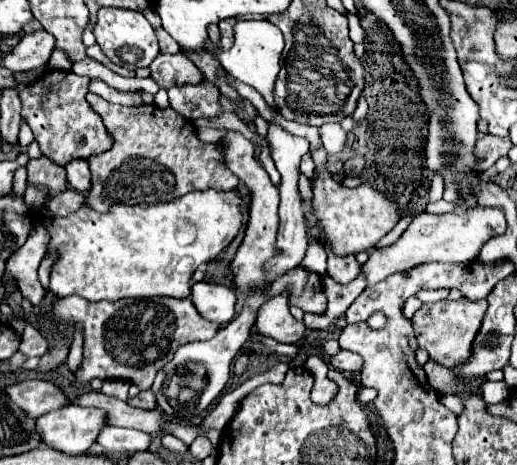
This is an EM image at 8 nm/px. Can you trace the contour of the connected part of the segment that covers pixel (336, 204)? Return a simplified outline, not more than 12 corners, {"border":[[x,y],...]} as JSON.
{"border":[[313,155],[313,215],[339,255],[373,249],[399,203],[363,183],[339,185]]}

